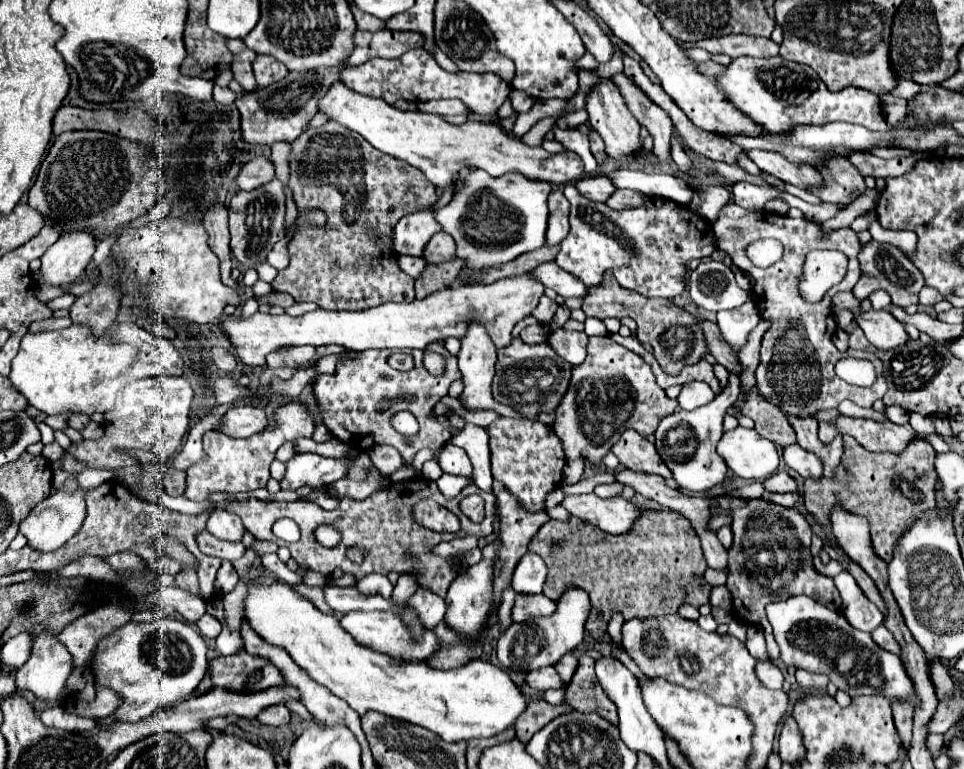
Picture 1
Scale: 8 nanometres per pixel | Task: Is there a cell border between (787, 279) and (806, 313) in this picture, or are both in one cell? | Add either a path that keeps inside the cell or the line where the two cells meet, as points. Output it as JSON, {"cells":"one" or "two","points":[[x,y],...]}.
{"cells":"one","points":[[804,310]]}

